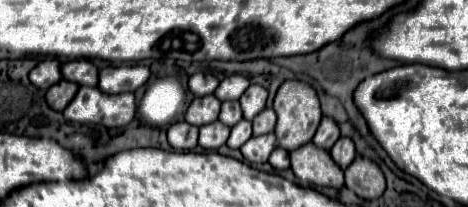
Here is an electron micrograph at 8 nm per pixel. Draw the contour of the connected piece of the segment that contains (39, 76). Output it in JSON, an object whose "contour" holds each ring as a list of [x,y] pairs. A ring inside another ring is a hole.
{"contour":[[[40,62],[32,72],[30,72],[30,82],[36,88],[48,90],[52,84],[60,80],[60,64],[58,62]]]}

